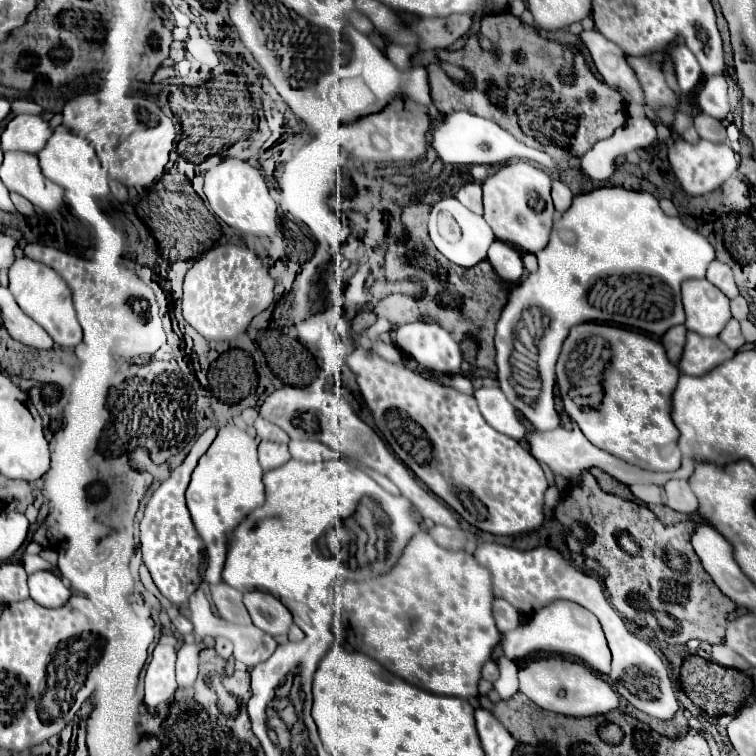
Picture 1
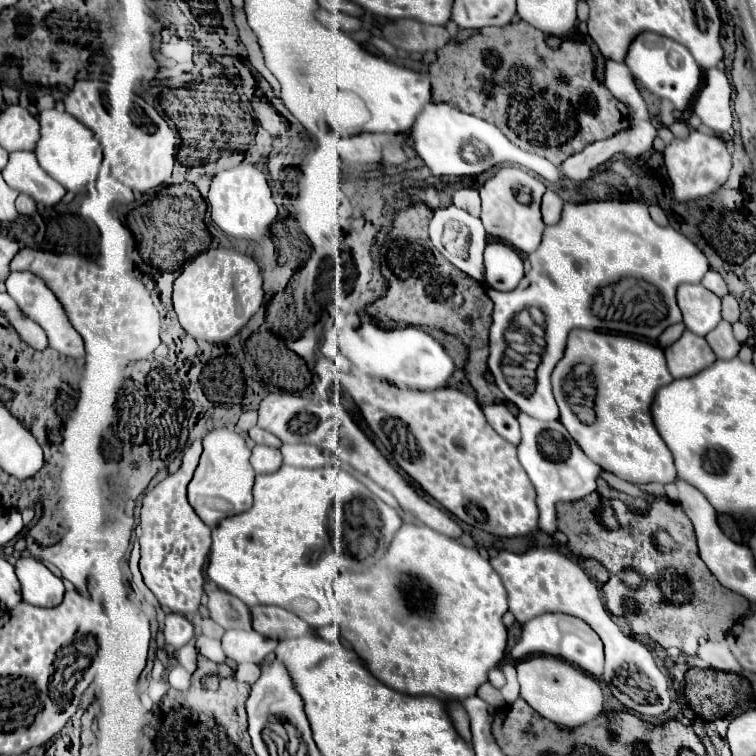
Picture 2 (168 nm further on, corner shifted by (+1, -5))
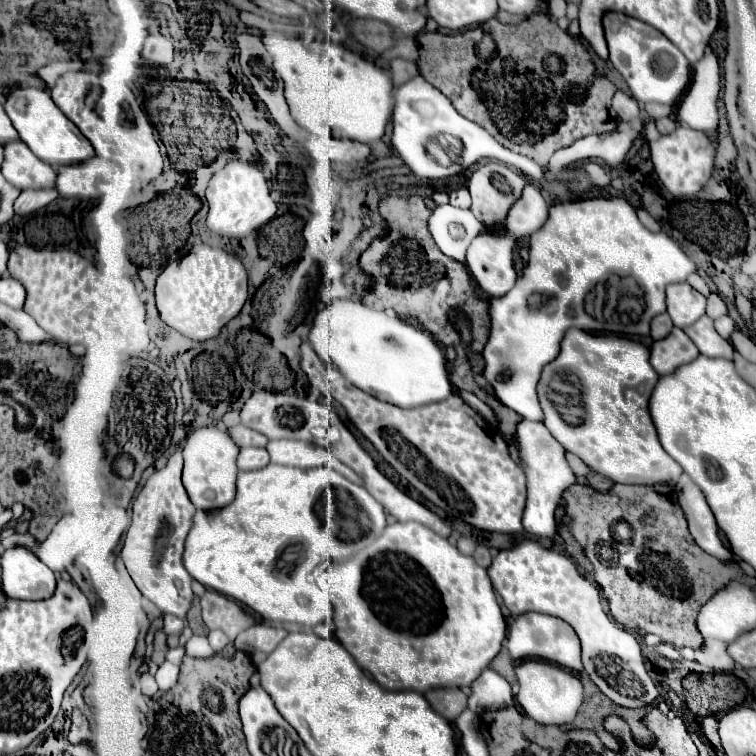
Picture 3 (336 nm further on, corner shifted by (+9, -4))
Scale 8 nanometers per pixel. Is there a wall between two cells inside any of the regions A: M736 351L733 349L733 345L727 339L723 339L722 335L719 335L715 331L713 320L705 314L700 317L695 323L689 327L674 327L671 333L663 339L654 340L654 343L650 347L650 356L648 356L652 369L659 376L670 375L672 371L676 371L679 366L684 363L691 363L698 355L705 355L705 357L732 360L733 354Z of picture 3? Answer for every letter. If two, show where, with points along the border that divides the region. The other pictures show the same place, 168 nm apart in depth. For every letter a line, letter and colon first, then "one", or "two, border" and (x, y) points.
A: two, border (681, 330), (689, 337), (700, 354)

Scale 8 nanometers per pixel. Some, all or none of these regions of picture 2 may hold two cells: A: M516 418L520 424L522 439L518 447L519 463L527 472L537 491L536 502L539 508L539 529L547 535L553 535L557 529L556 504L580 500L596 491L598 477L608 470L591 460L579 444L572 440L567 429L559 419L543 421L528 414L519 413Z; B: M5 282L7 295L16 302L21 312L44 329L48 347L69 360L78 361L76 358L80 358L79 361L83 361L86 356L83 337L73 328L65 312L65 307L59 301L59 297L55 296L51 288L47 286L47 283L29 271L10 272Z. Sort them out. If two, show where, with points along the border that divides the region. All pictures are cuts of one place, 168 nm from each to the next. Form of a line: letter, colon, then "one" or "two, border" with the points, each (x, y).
A: one
B: one

